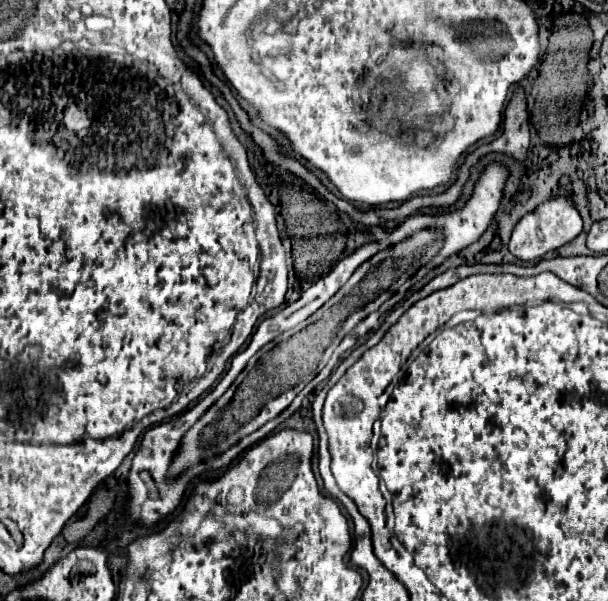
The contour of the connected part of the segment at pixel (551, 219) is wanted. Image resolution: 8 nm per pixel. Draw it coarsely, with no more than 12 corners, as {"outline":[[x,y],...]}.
{"outline":[[572,196],[520,218],[510,252],[542,258],[582,232]]}

